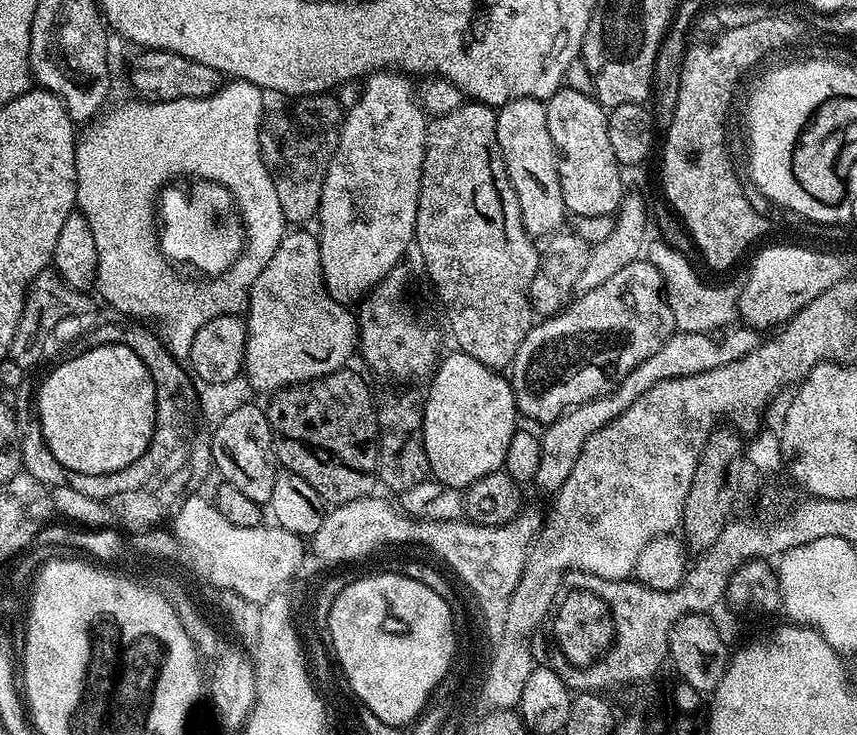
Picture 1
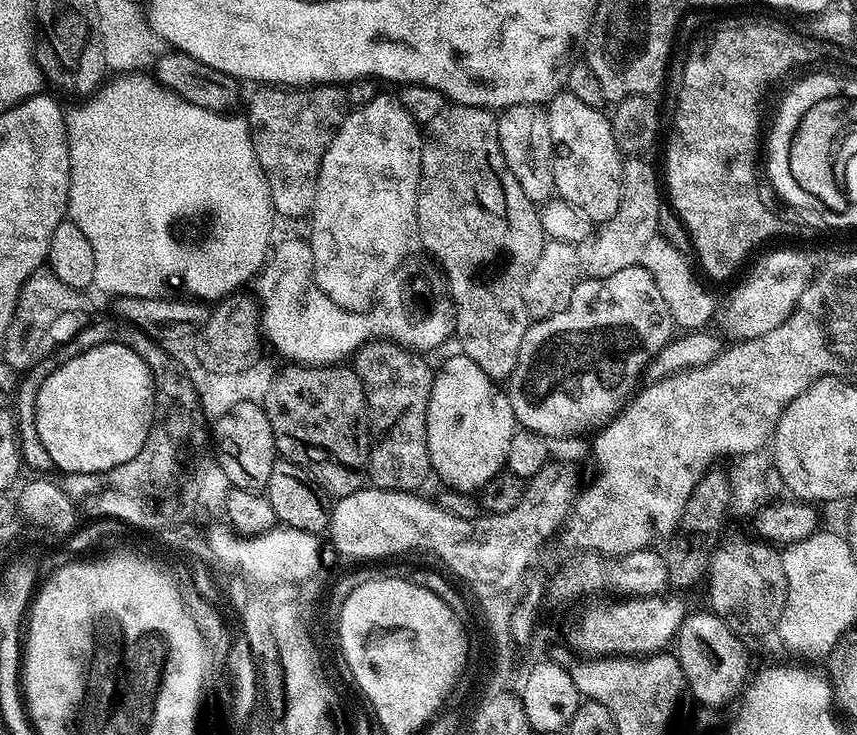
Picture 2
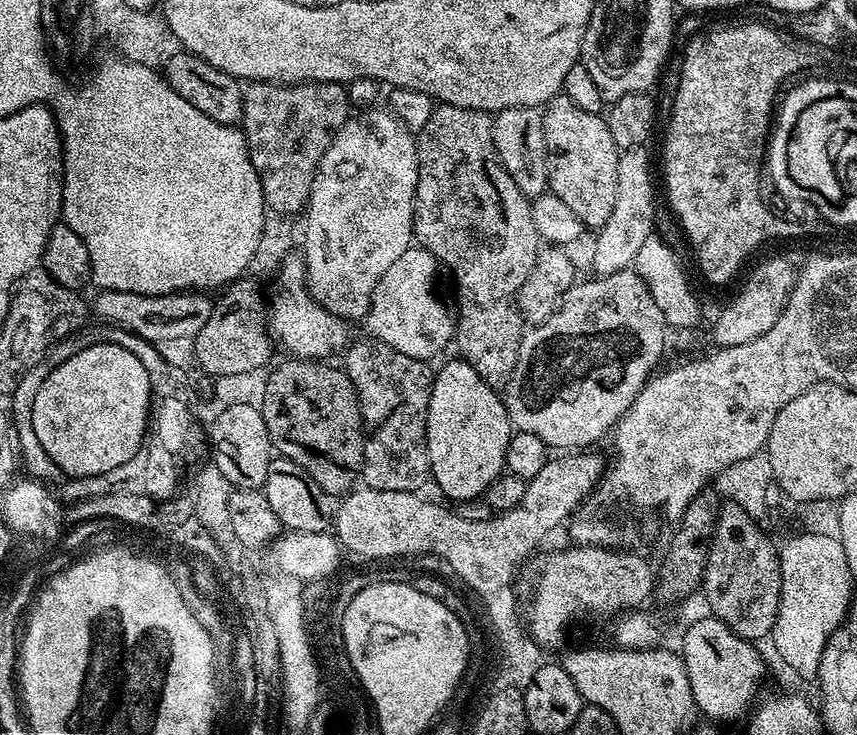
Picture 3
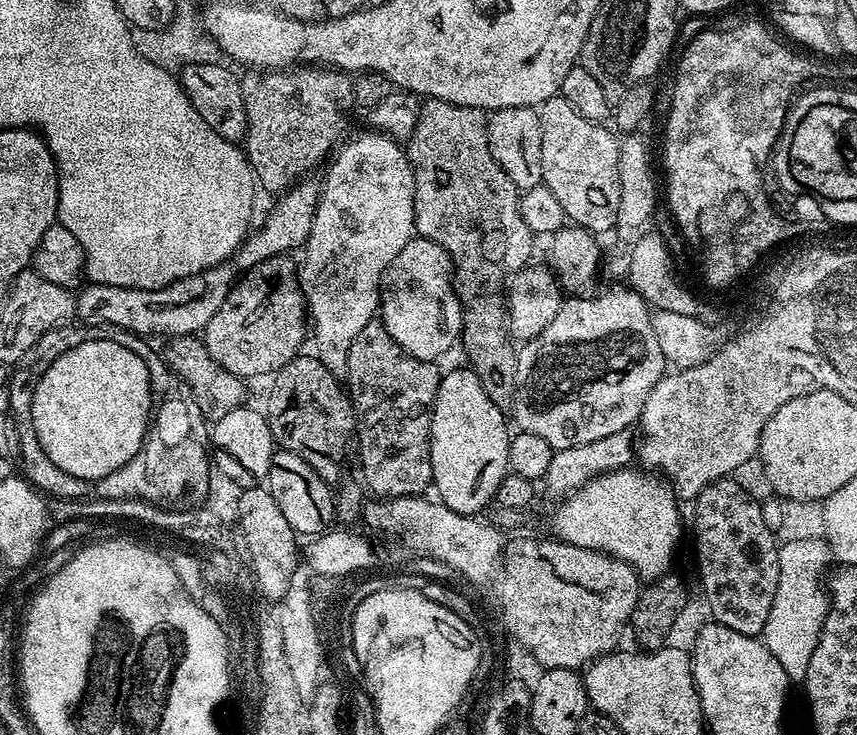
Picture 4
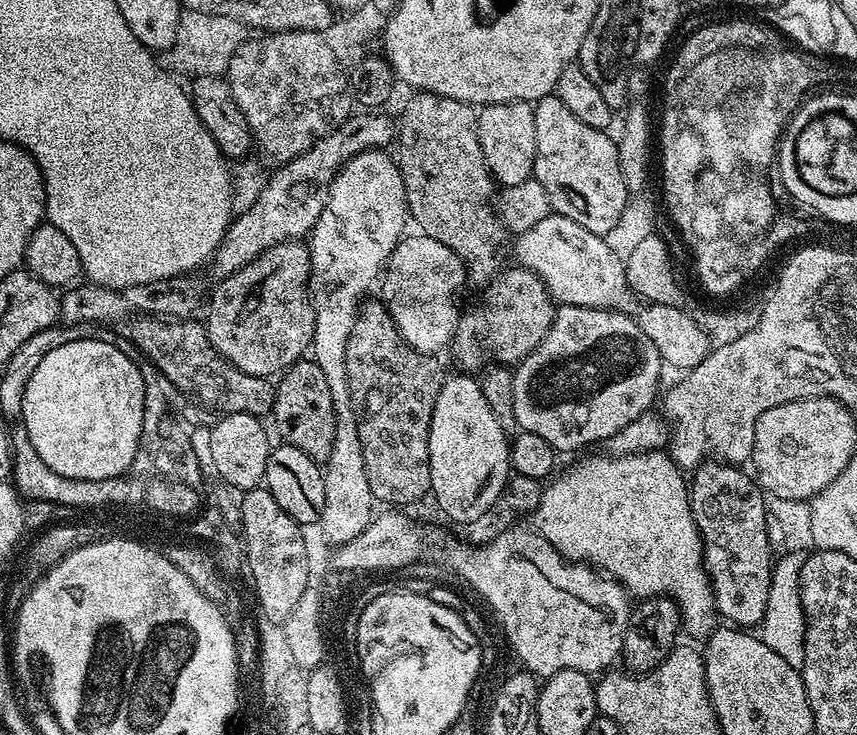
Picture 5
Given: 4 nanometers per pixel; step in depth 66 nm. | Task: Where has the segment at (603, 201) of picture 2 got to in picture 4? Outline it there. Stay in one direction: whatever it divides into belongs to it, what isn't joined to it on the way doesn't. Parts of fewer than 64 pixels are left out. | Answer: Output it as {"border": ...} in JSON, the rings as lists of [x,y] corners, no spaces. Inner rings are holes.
{"border":[[[552,96],[538,105],[542,126],[542,182],[552,191],[554,198],[562,202],[565,217],[573,225],[588,229],[593,234],[611,233],[616,227],[620,198],[619,184],[619,139],[604,129],[603,123],[582,118],[564,96]]]}

